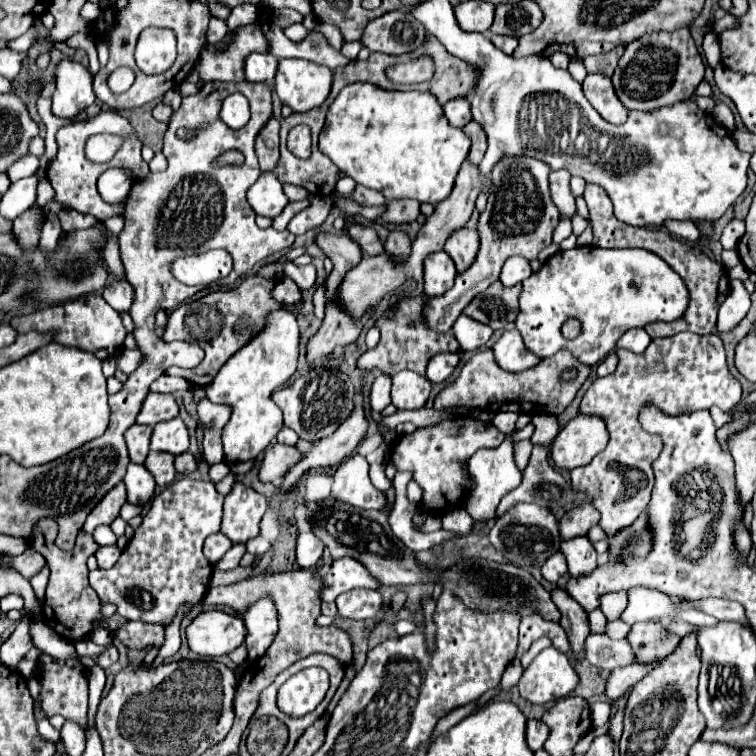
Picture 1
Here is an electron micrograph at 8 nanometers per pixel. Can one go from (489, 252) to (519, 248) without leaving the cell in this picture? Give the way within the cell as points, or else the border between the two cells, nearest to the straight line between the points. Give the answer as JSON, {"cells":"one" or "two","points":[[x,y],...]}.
{"cells":"one","points":[[504,252]]}

